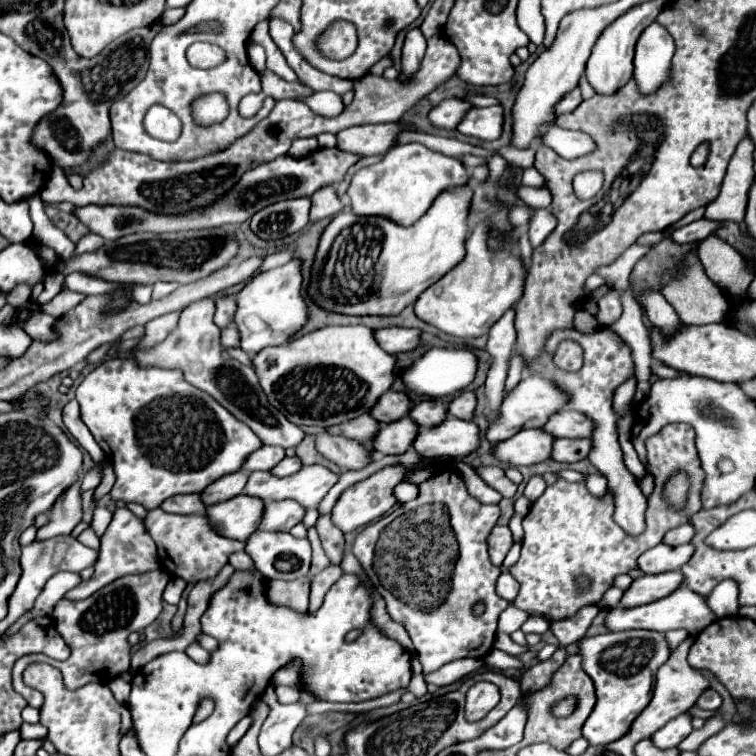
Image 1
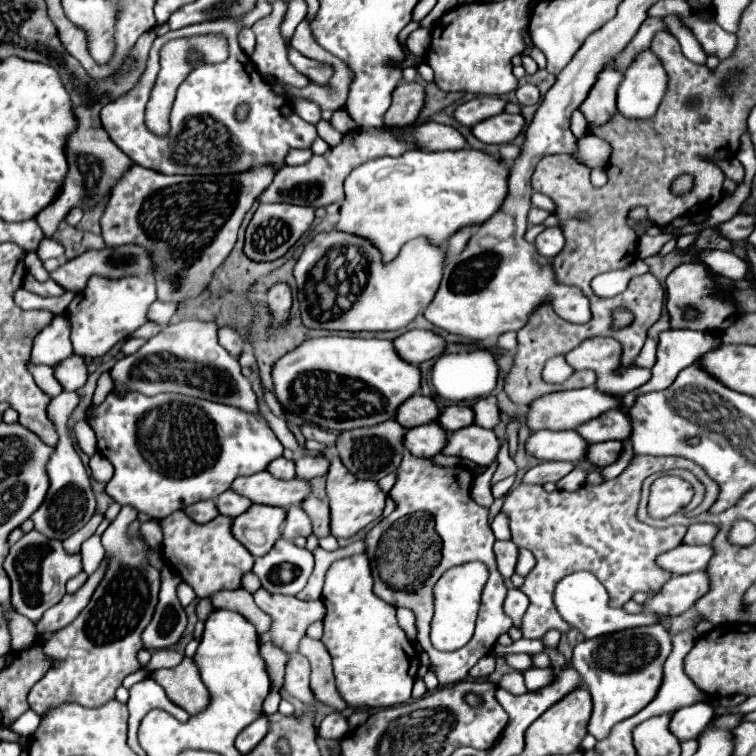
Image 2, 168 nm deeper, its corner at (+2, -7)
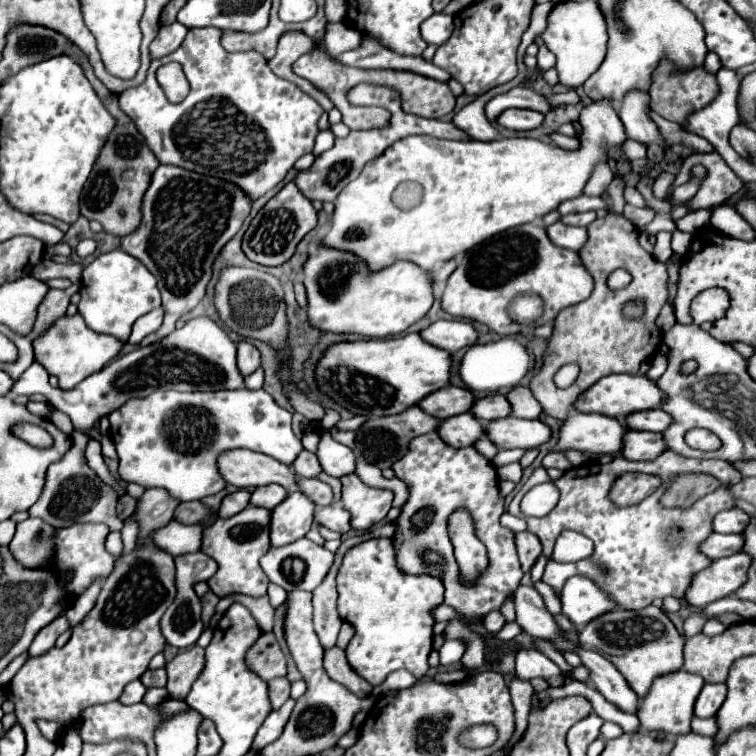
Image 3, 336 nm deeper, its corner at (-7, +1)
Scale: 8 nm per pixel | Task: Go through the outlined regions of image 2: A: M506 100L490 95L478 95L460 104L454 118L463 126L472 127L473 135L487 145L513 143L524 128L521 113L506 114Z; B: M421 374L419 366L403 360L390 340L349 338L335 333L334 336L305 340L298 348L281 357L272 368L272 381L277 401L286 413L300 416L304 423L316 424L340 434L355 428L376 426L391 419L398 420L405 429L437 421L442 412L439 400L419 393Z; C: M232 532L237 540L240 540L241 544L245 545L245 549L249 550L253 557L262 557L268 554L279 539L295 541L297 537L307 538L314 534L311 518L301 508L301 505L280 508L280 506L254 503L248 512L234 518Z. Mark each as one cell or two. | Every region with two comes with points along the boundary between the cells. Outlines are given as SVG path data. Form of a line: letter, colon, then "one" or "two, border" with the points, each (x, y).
A: two, border (503, 110), (501, 113), (487, 117), (471, 126)
B: two, border (418, 393), (411, 395), (396, 410), (394, 418)
C: two, border (288, 508), (286, 518), (281, 527), (282, 538)

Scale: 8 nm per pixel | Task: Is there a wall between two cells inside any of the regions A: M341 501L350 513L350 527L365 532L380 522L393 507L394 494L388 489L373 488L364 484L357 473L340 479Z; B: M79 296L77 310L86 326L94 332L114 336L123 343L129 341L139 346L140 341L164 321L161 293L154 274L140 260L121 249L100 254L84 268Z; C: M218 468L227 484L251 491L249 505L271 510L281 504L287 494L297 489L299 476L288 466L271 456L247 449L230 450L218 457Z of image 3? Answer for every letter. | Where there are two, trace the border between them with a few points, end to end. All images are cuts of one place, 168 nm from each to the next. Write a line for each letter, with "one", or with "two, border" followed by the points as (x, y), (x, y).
A: one
B: two, border (160, 307), (150, 309), (132, 325), (128, 336), (129, 340)
C: two, border (250, 490), (259, 485), (278, 483), (289, 492)

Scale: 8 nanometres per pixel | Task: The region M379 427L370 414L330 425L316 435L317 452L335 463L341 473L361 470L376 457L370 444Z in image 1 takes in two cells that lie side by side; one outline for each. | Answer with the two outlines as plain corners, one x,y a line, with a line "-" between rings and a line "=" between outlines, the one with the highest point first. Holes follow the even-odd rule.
370,414
359,415
350,421
344,421
343,423
330,425
325,428
325,432
331,436
348,437
359,441
361,445
364,445
364,449
371,451
371,439
374,439
375,433
379,430
380,423
375,422
=
325,431
316,435
316,449
328,461
335,463
341,473
361,470
376,457
375,453
364,449
364,445
359,441
348,437
331,436

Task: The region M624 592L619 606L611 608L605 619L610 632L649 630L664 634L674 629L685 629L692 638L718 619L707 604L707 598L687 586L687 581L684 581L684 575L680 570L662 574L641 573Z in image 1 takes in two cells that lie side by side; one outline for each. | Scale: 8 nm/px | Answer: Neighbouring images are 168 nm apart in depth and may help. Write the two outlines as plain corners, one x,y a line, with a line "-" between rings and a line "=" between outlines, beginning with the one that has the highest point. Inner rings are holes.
680,570
669,571
662,574
640,574
640,577
633,580
623,593
619,606
625,609
640,607
652,603
667,594
675,591
683,583
684,575
=
683,580
683,583
675,591
652,603
640,607
630,607
630,609
618,606
611,608
608,611
605,624
610,632
649,630
664,634
674,629
685,629
689,633
689,637
692,638
717,619
716,613
711,611
710,606
707,604
707,598
695,593
687,586
687,581

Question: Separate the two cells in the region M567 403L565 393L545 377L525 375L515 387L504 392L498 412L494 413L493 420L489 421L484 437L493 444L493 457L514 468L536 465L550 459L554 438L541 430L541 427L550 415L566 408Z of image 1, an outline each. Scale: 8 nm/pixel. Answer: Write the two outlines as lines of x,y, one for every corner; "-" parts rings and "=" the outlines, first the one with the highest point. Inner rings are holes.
525,375
515,387
504,392
498,412
494,413
493,420
489,421
489,427
487,427
484,437
491,444
497,444
504,439
514,437
522,429
541,428
548,421
550,415
566,408
567,403
568,398
565,393
545,377
=
525,428
514,437
493,444
493,457
502,464
520,468
523,465
536,465
550,459
554,438
541,428

